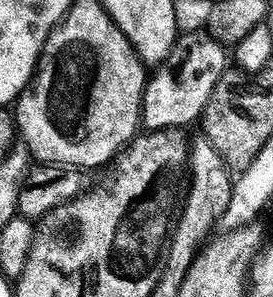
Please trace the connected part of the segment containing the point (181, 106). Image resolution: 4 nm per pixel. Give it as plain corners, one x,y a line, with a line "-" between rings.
200,42
188,54
188,59
181,64
180,70
175,75
180,82
180,86
176,86
176,90
172,90
172,98
168,98
168,94
164,94
164,98
160,98
160,90
164,90
164,78
160,76
160,82
156,82
156,86
152,87
152,106
156,106
156,110
152,110
152,114
148,114
148,118
143,122
149,131
167,130
172,127
188,128
191,122
199,123
204,117
204,109
208,106
208,100
212,95
220,77
227,73
230,68
230,54
216,46
212,42

